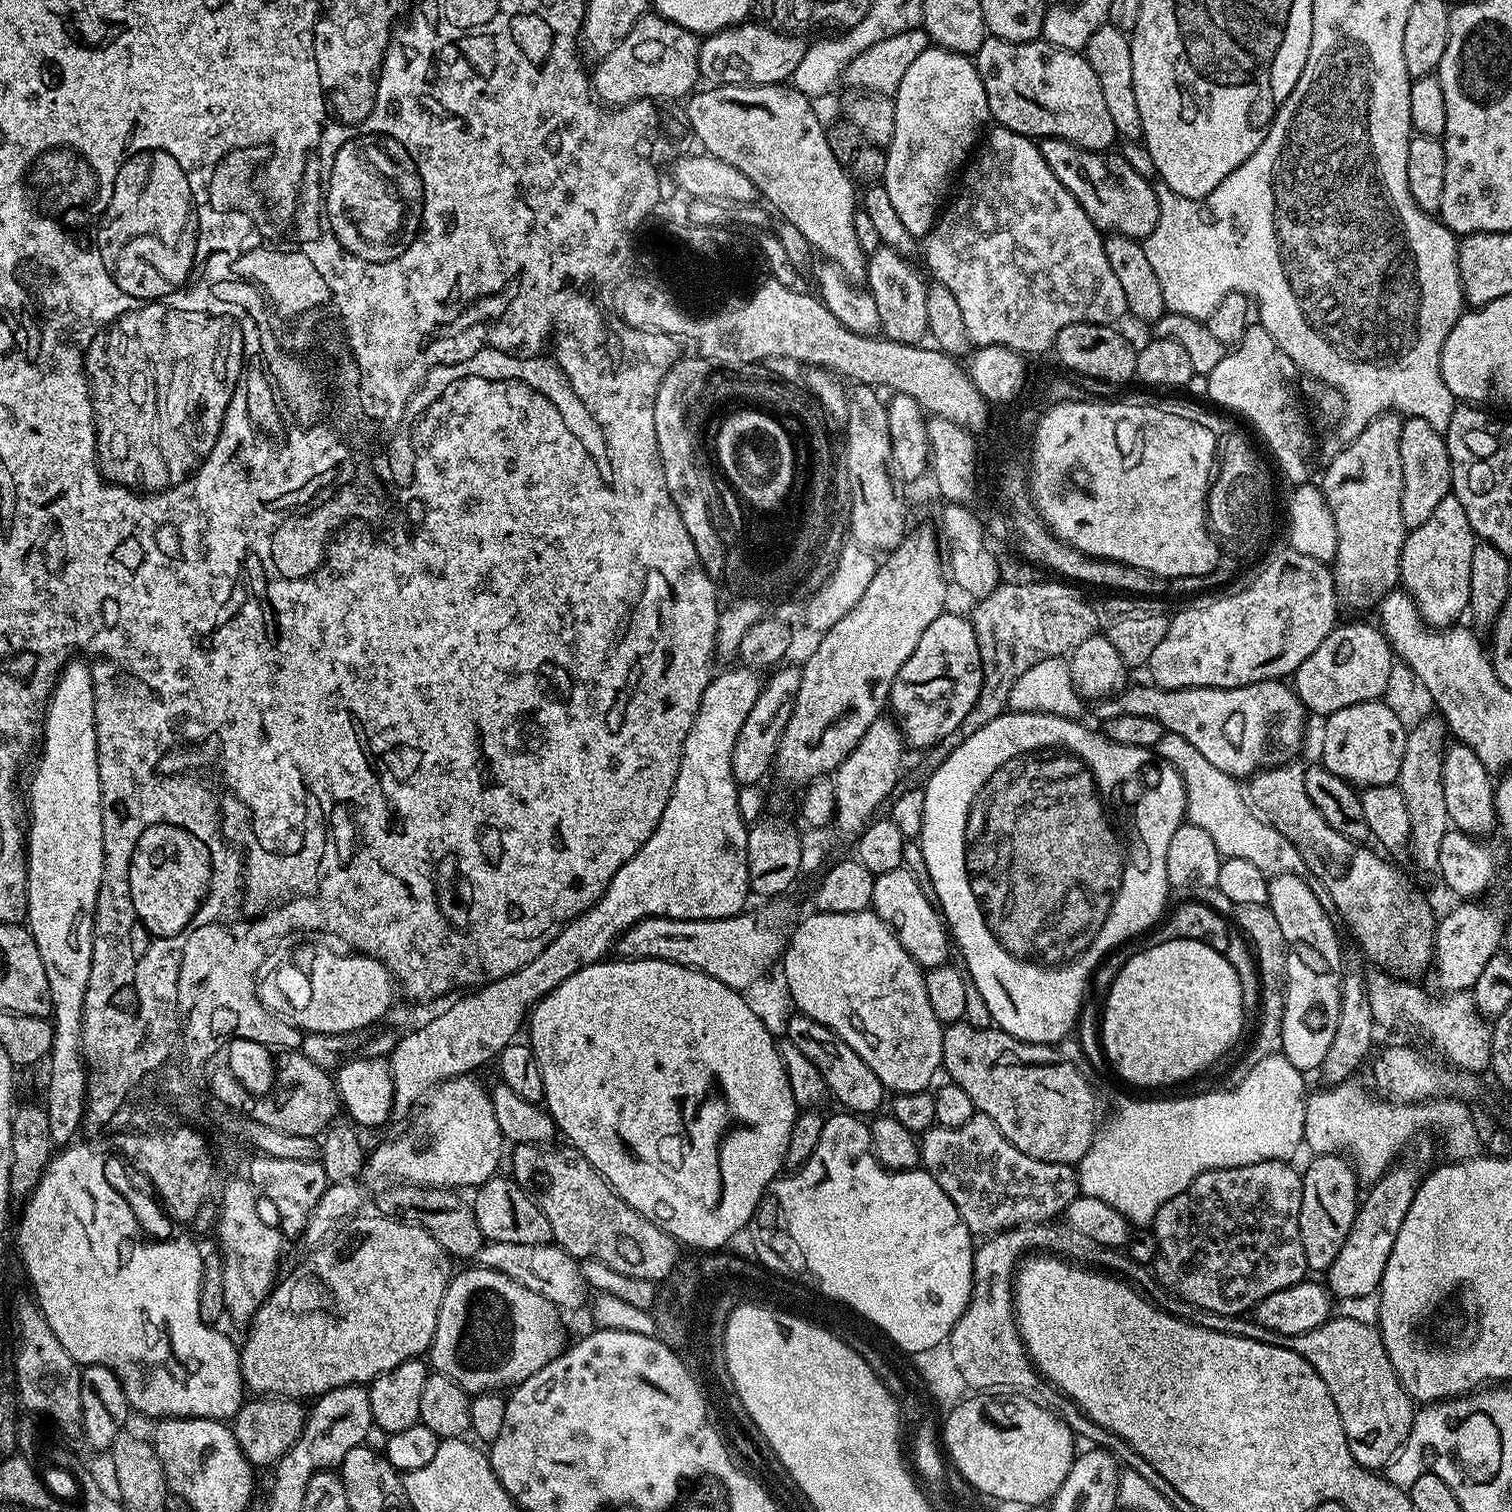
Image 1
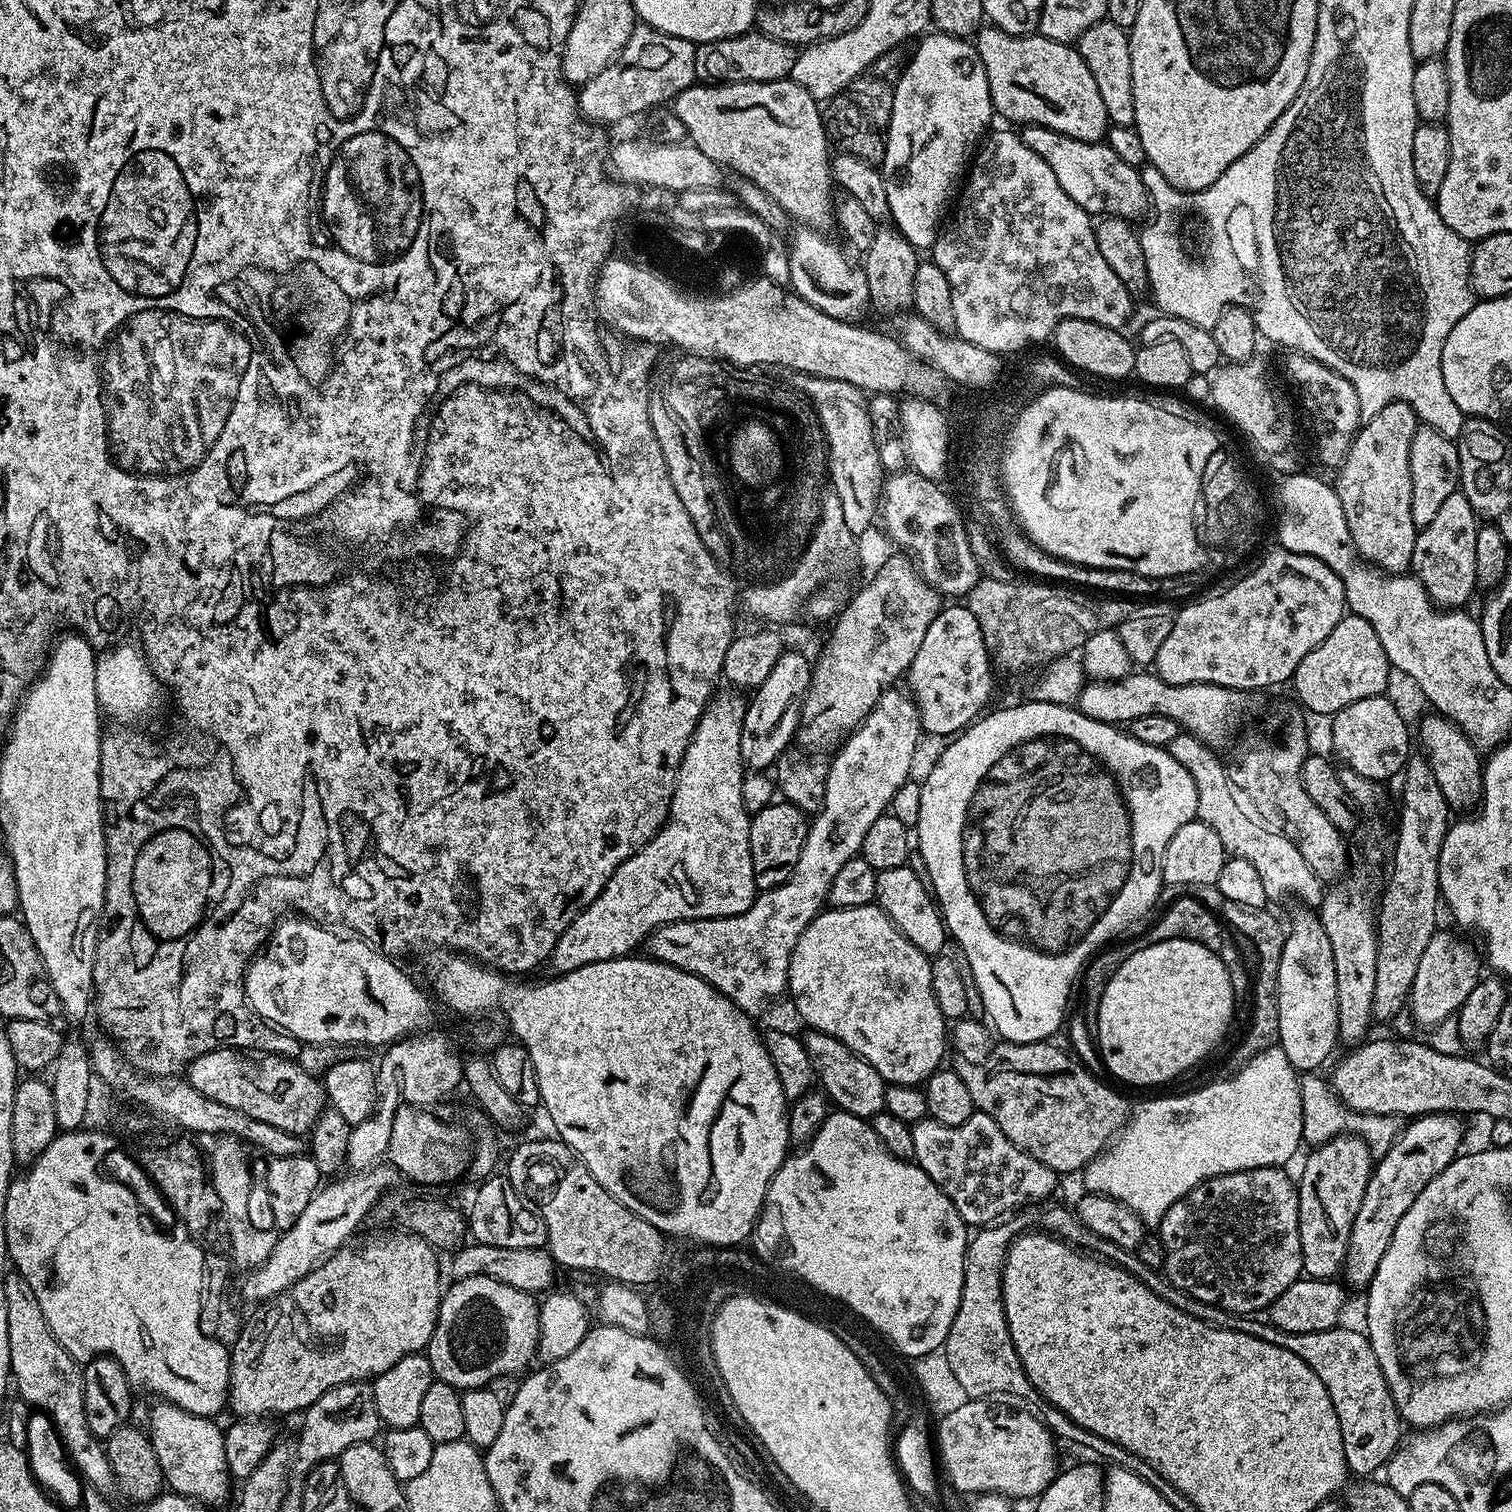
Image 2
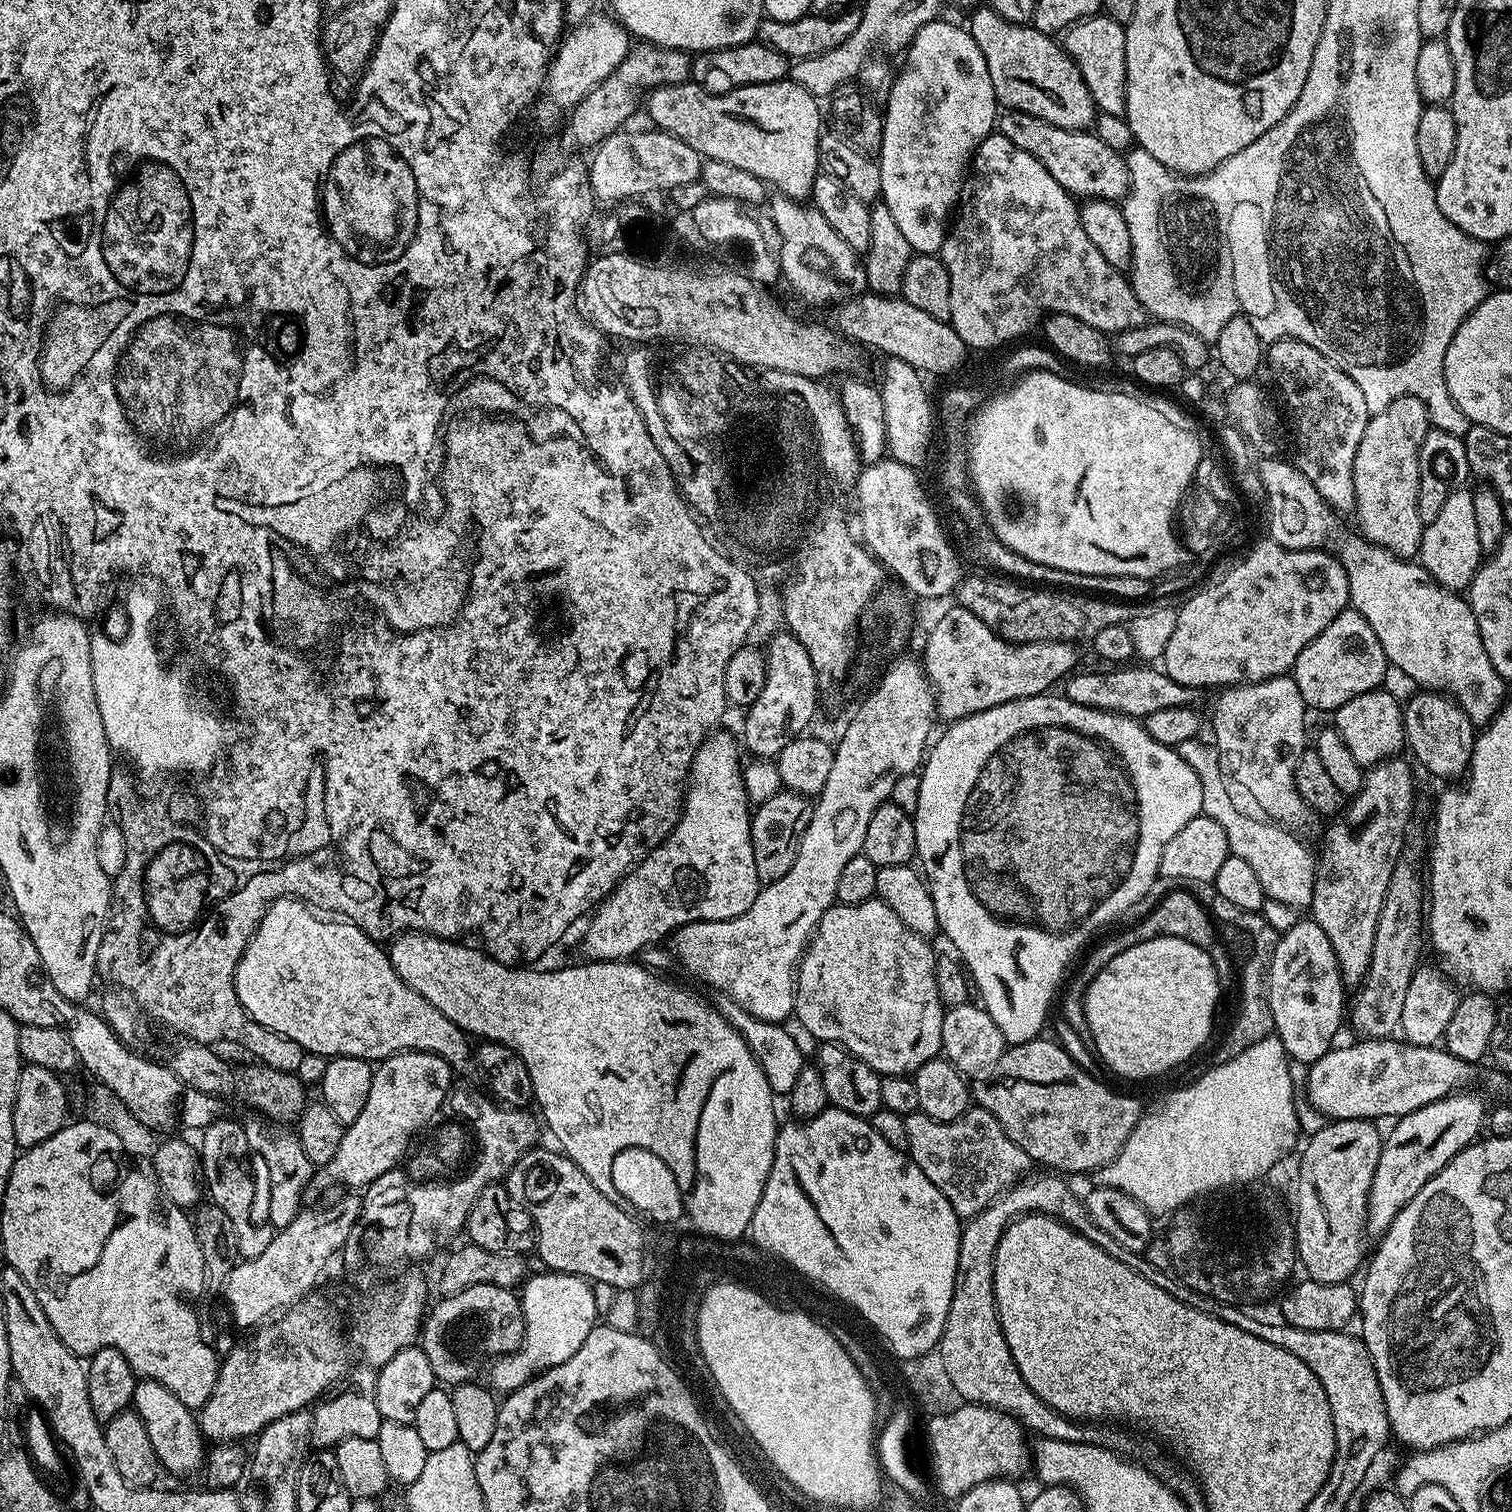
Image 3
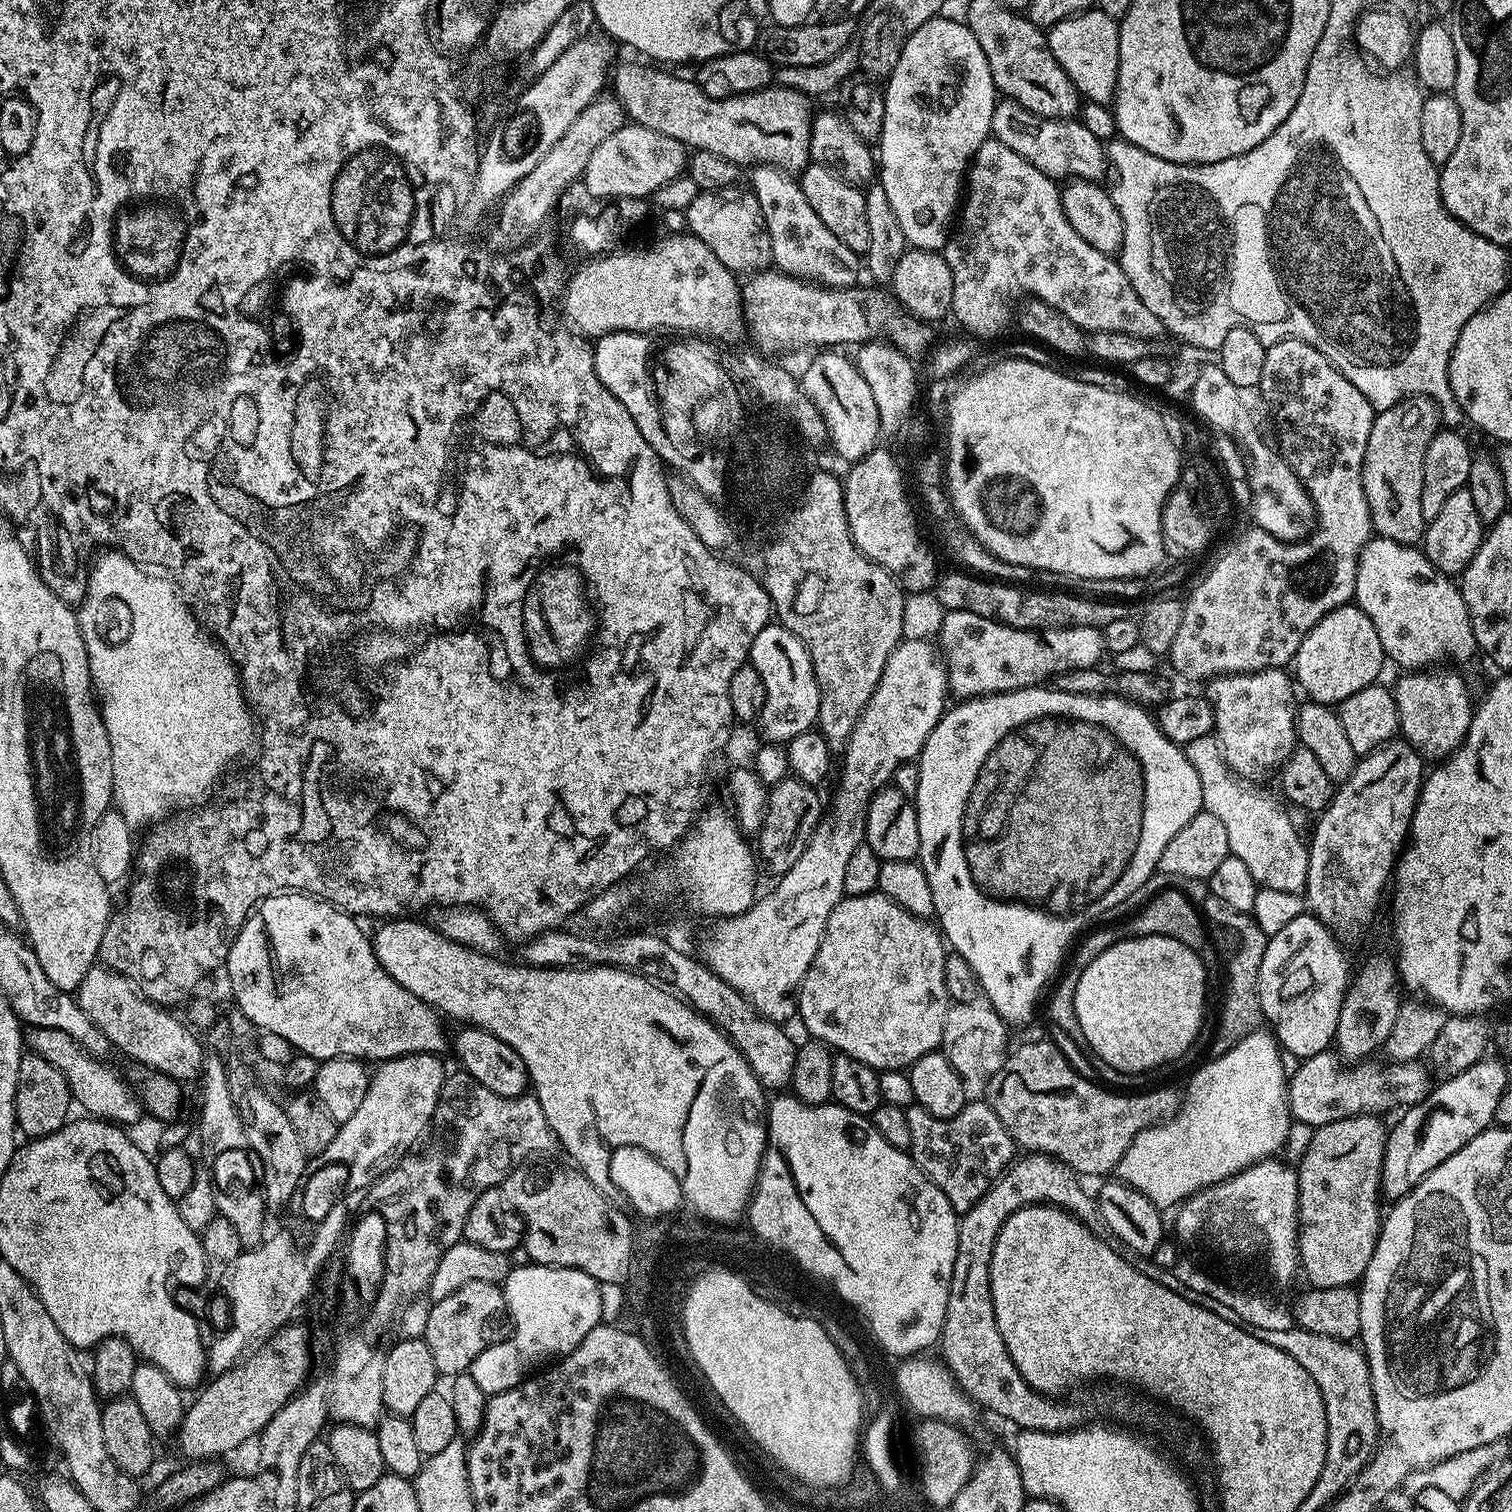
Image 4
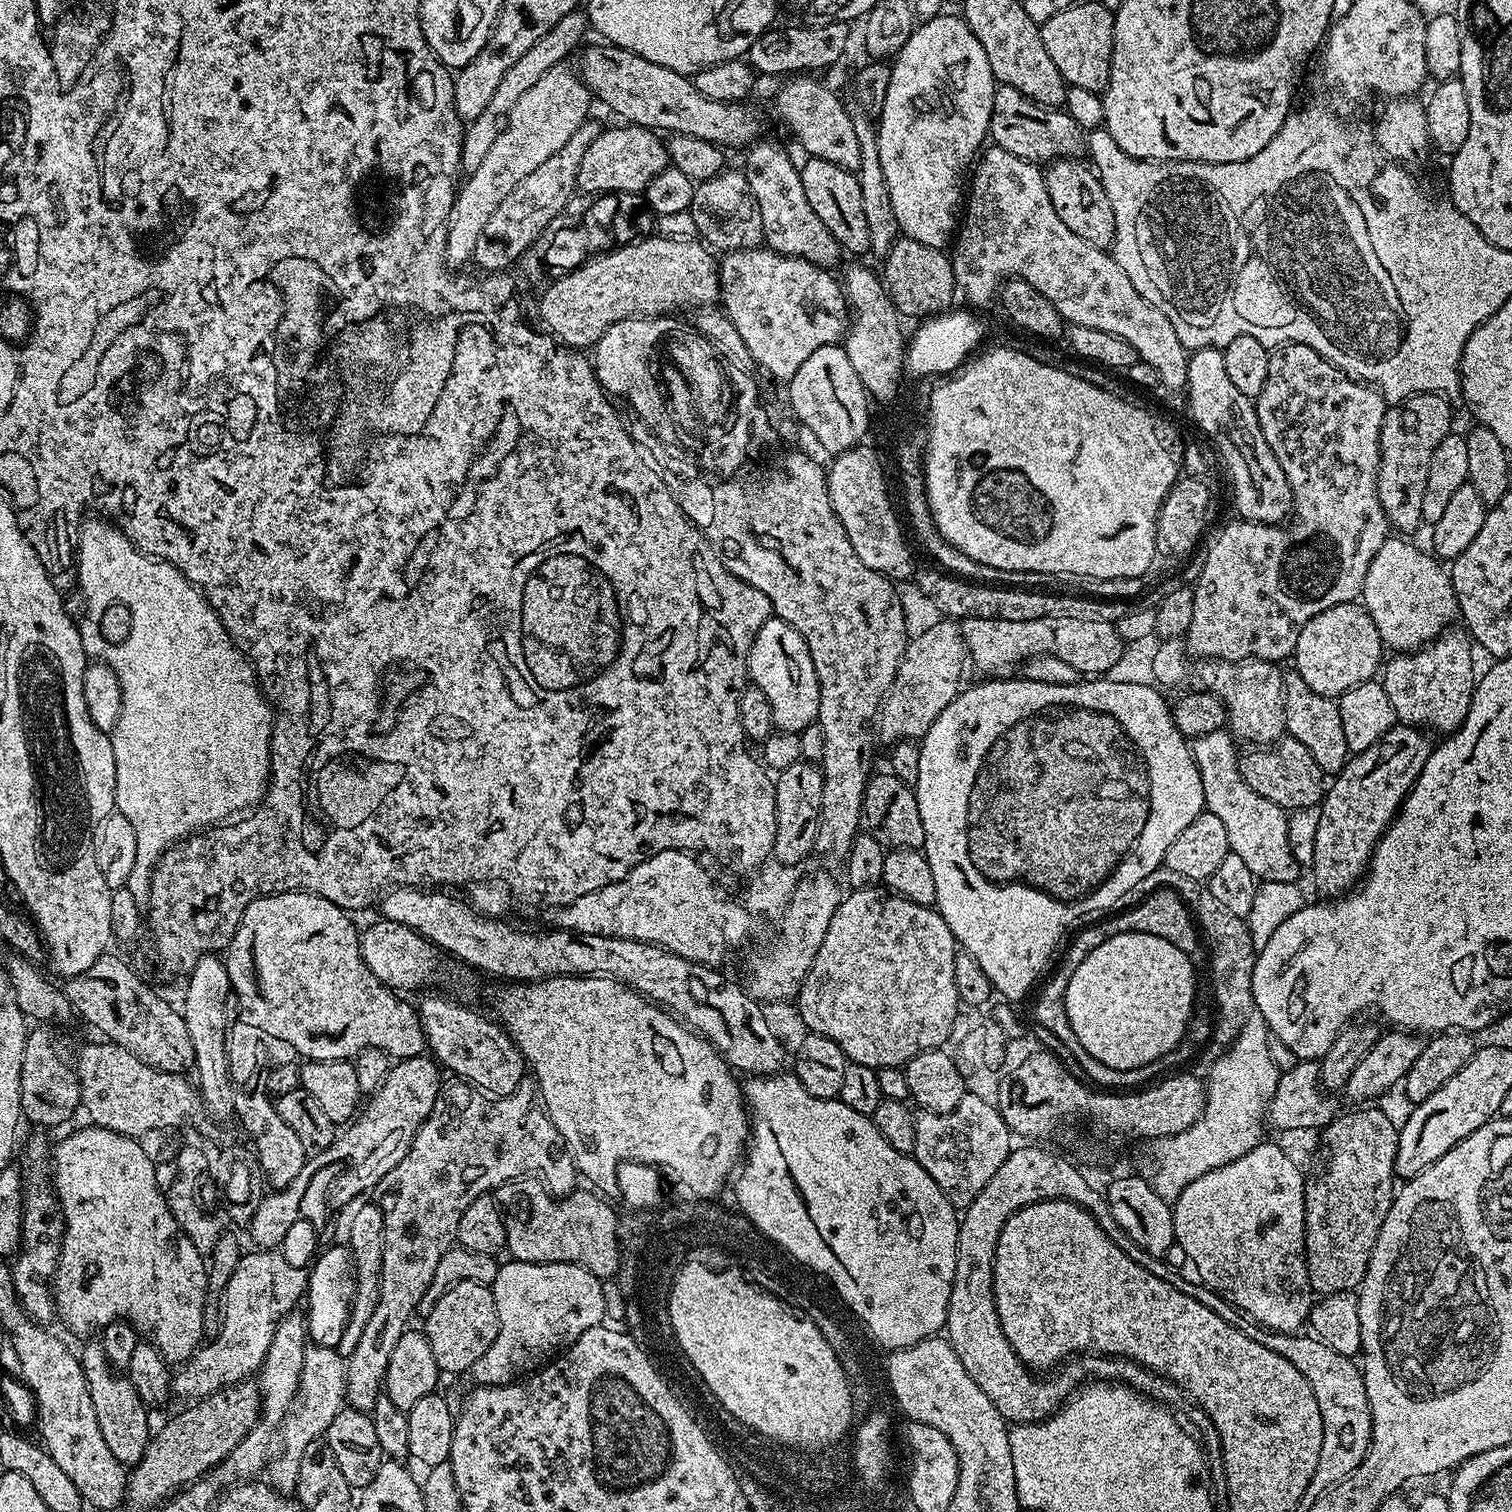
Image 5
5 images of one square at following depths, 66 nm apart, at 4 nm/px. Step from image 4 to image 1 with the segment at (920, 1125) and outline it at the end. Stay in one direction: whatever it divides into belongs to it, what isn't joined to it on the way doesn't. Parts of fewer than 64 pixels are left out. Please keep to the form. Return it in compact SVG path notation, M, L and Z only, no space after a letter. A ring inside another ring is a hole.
M979 1114L972 1116L966 1126L933 1126L919 1137L919 1142L923 1171L928 1172L930 1178L934 1178L938 1186L942 1186L942 1190L946 1190L962 1222L966 1222L968 1231L980 1238L995 1236L998 1232L1005 1232L1007 1228L1018 1228L1021 1224L1055 1221L1080 1192L1076 1168L1073 1165L1042 1162L1038 1158L1030 1158L1030 1154L1022 1154L1022 1150L1011 1144L1002 1134L1002 1130L998 1130L998 1126L990 1122L990 1118Z

